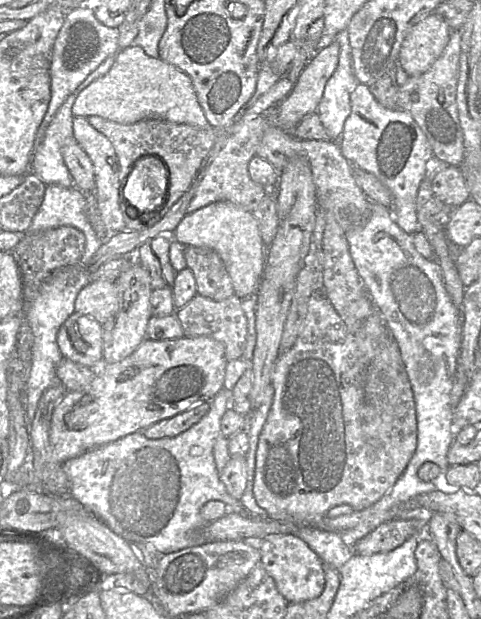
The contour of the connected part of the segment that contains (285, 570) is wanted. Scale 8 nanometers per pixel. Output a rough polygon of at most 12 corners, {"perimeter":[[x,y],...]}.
{"perimeter":[[302,539],[254,543],[288,603],[325,586],[324,562]]}

